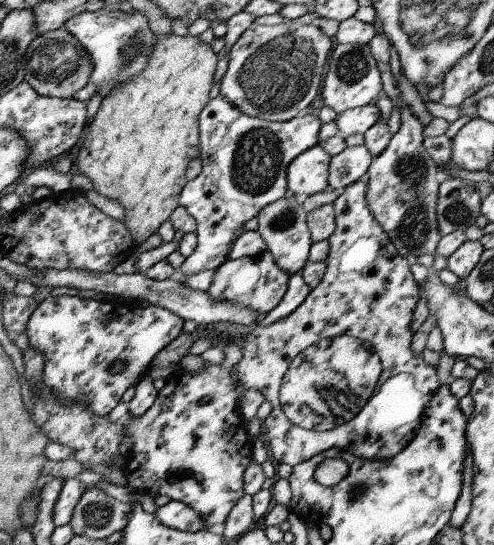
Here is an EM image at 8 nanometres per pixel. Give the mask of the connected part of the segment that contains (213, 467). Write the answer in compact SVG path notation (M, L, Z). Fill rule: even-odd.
M233 343L221 346L225 361L222 365L210 364L205 370L190 373L180 370L166 378L165 386L158 391L153 405L138 418L127 415L121 423L125 433L132 441L132 448L123 463L126 485L133 492L147 494L153 498L167 495L171 500L183 502L192 507L204 520L209 529L212 525L223 523L236 501L244 496L243 472L252 460L253 437L245 430L245 419L237 404L238 393L231 379L233 365L240 362L242 349Z

